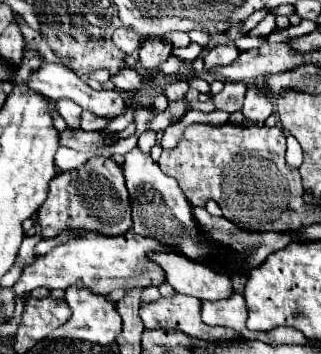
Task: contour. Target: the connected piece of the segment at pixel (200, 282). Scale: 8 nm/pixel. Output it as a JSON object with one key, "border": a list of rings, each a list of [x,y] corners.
{"border":[[[150,251],[148,259],[152,259],[164,269],[166,281],[178,293],[184,293],[196,299],[218,301],[230,295],[232,291],[230,277],[218,275],[206,265],[190,261],[188,257],[176,251]]]}

